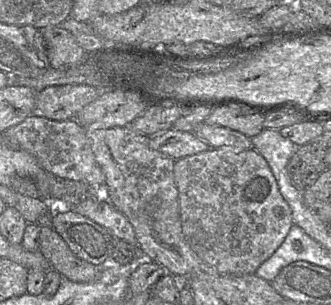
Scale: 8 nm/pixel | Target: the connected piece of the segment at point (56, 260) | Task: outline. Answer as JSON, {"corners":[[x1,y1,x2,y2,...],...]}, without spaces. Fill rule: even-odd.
{"corners":[[40,226,39,250,51,268,73,282,92,282,100,274,101,266,86,262,73,254,53,227]]}

